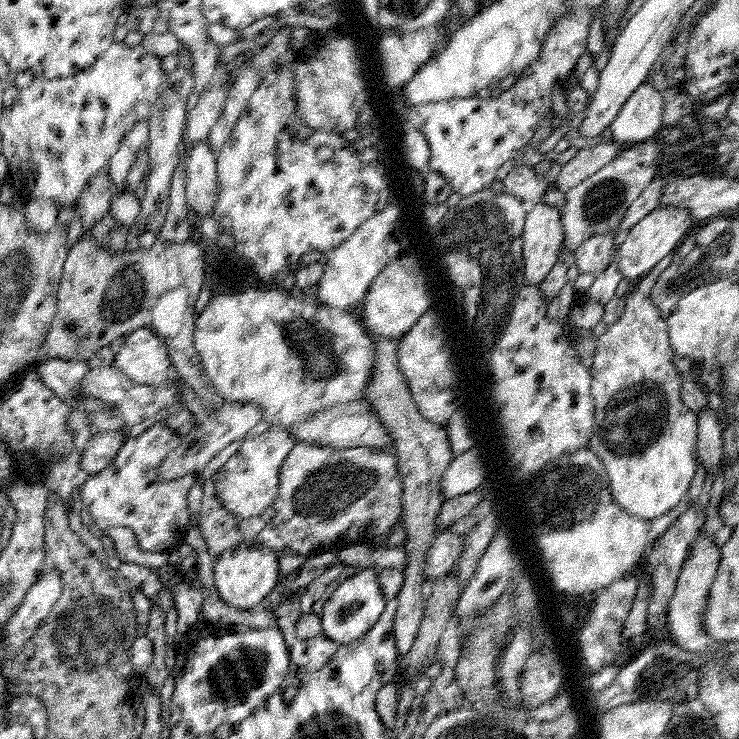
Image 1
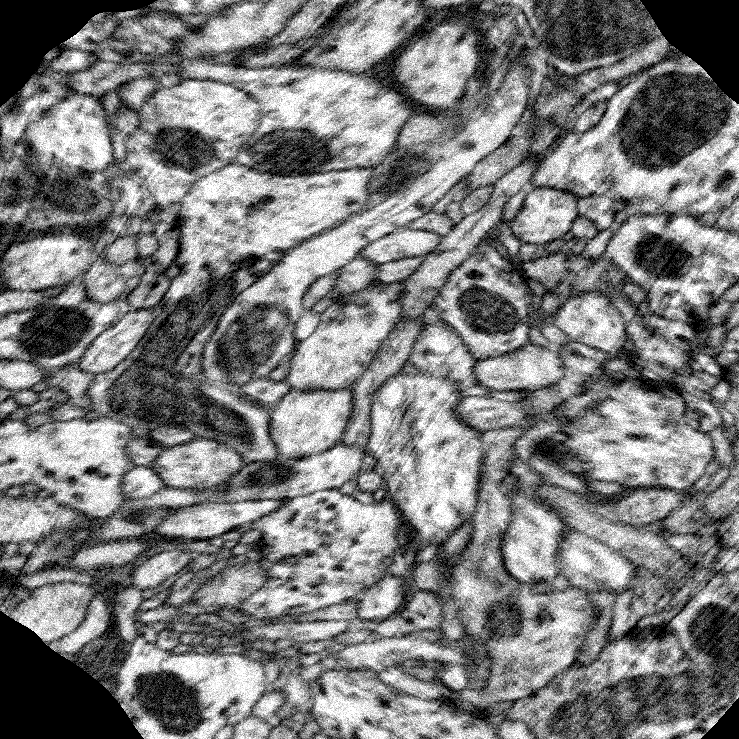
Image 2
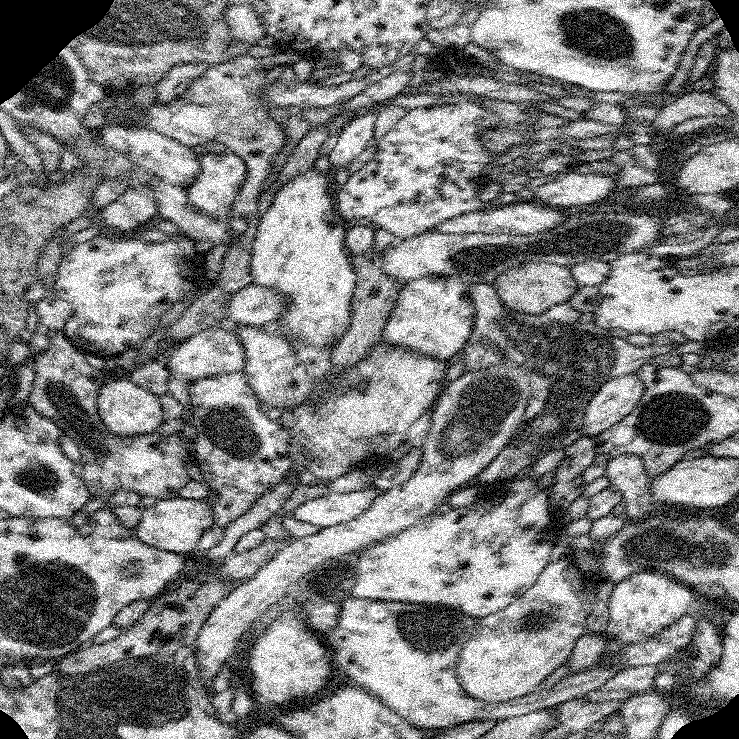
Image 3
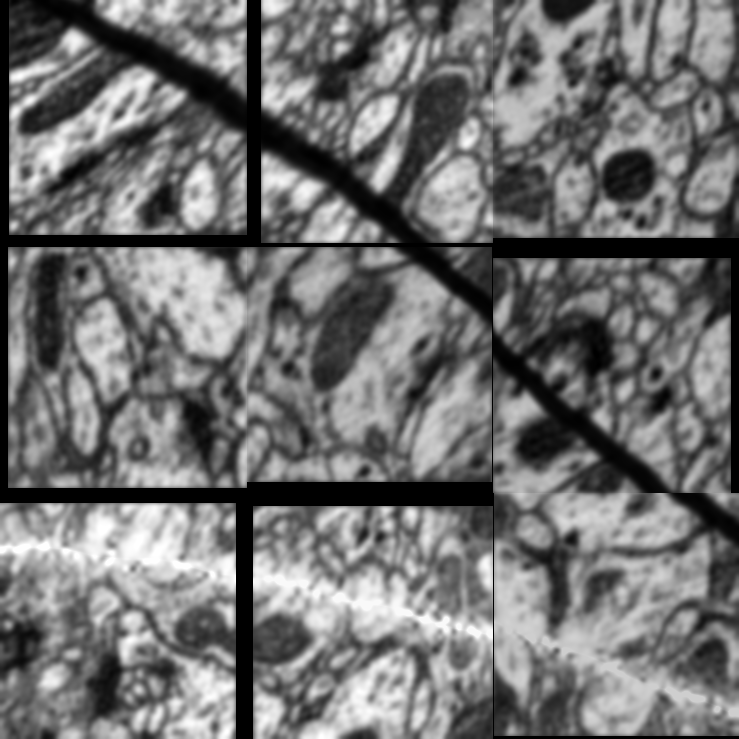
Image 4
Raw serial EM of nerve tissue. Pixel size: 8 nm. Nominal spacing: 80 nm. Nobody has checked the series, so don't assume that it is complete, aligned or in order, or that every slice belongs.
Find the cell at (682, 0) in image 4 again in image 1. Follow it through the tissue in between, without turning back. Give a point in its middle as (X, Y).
(641, 119)

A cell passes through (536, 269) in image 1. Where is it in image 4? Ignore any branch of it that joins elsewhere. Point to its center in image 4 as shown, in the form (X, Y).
(574, 187)

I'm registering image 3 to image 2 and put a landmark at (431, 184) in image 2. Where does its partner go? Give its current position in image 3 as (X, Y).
(298, 563)

